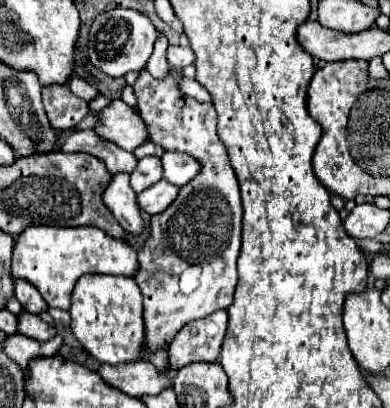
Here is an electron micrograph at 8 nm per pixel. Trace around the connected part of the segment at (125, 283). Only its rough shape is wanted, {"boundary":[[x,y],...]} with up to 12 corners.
{"boundary":[[84,274],[72,334],[98,362],[140,358],[142,292],[132,276]]}

